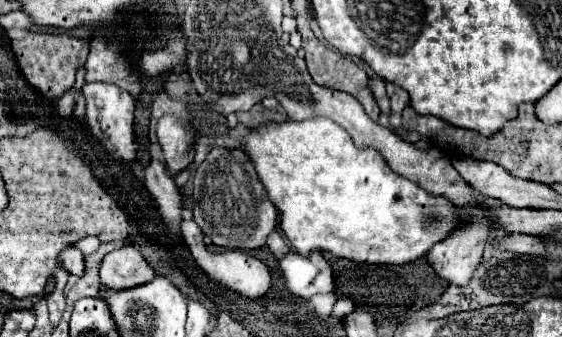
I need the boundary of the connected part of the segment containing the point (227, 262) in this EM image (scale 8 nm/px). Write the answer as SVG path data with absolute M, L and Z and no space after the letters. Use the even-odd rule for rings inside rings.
M183 221L181 223L181 235L183 235L183 241L187 243L191 255L195 257L195 261L205 269L205 273L209 273L211 279L219 281L221 285L241 293L243 297L249 297L249 299L257 299L261 297L269 287L271 287L271 275L267 271L267 267L259 261L259 259L253 259L249 255L245 255L243 251L223 251L223 253L209 253L205 249L205 243L203 243L203 233L201 229L197 227L195 221Z

